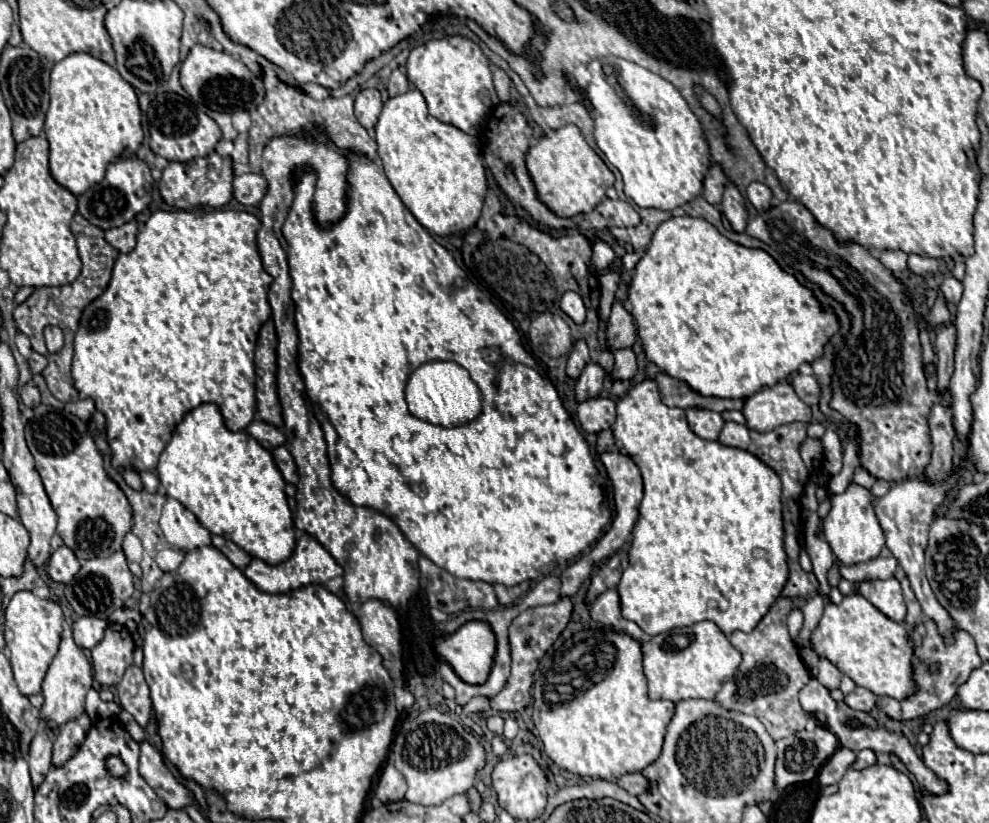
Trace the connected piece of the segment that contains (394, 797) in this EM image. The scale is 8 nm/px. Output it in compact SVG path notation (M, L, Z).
M387 764L383 768L383 772L381 772L381 778L379 778L375 796L381 802L397 802L397 800L403 800L405 792L407 792L405 778L391 764Z

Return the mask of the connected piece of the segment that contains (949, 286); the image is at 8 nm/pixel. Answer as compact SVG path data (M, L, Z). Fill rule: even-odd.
M947 276L947 278L943 278L943 282L941 282L939 288L941 288L941 292L945 294L947 302L957 304L957 302L961 300L961 294L963 294L963 282L957 280L955 276Z

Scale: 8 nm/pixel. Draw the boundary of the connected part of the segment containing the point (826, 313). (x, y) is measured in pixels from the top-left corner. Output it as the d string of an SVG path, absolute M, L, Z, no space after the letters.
M691 216L671 218L655 230L647 254L635 268L629 300L633 302L633 318L645 356L703 396L749 398L765 386L775 386L803 364L815 362L825 344L839 332L833 308L823 306L773 256L759 248L741 246L725 238L711 222Z

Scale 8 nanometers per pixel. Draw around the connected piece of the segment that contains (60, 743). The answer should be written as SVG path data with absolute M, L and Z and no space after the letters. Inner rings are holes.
M83 712L79 718L65 722L59 728L59 732L55 734L55 742L53 742L53 764L55 766L61 766L65 760L69 760L77 752L89 728L91 728L91 718L87 716L87 712Z

